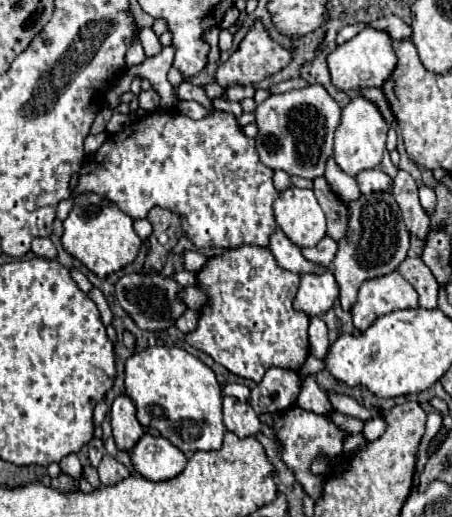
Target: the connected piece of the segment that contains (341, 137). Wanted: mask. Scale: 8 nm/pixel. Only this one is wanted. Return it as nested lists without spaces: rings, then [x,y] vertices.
[[[355,95],[349,105],[341,113],[341,125],[335,131],[335,149],[333,159],[351,177],[357,177],[365,169],[375,169],[381,163],[381,155],[385,151],[385,137],[387,137],[389,125],[385,123],[383,115],[377,111],[377,107],[367,101],[361,95]]]

